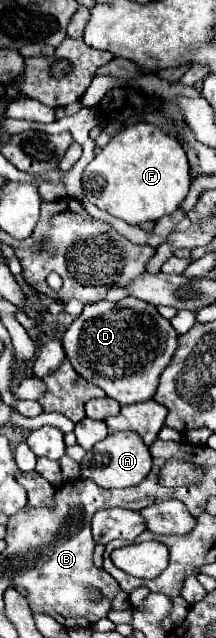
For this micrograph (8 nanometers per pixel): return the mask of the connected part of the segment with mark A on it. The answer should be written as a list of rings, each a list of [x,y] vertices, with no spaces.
[[[136,432],[108,434],[102,442],[94,444],[94,448],[88,450],[80,460],[80,476],[86,480],[94,480],[94,484],[98,484],[100,488],[136,486],[146,478],[150,468],[152,468],[152,454]]]

